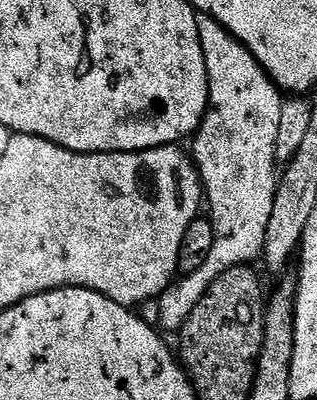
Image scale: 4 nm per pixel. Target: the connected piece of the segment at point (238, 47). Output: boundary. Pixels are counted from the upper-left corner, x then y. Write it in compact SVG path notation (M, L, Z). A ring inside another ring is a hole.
M199 17L198 31L204 64L208 68L210 107L192 138L192 161L198 167L208 206L210 202L208 217L216 232L216 244L212 244L208 260L204 260L196 273L179 277L158 295L156 305L163 331L181 331L192 308L200 304L204 292L208 292L210 285L224 276L224 272L237 266L249 266L262 258L279 184L274 168L283 91L266 75L246 45L237 42L219 22Z

